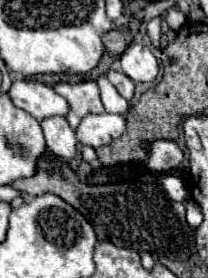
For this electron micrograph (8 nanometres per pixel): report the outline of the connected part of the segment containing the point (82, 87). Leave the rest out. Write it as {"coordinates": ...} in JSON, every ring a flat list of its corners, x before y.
{"coordinates":[[82,81,82,83,76,83,76,85,60,83,54,89,70,103,70,113,68,113,66,119,68,119,72,129,76,129,86,115,104,113,96,81]]}

